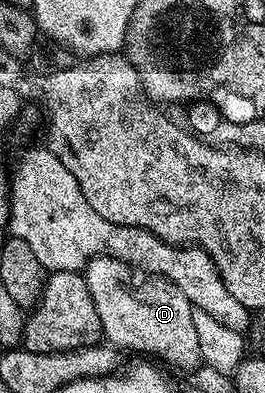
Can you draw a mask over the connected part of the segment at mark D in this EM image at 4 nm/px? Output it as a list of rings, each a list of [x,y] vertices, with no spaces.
[[[108,255],[90,259],[81,274],[89,289],[93,309],[97,309],[101,317],[103,339],[110,346],[124,352],[145,351],[149,355],[160,355],[165,362],[183,371],[200,366],[201,345],[193,326],[195,308],[173,281],[162,277],[130,279],[127,264]]]

